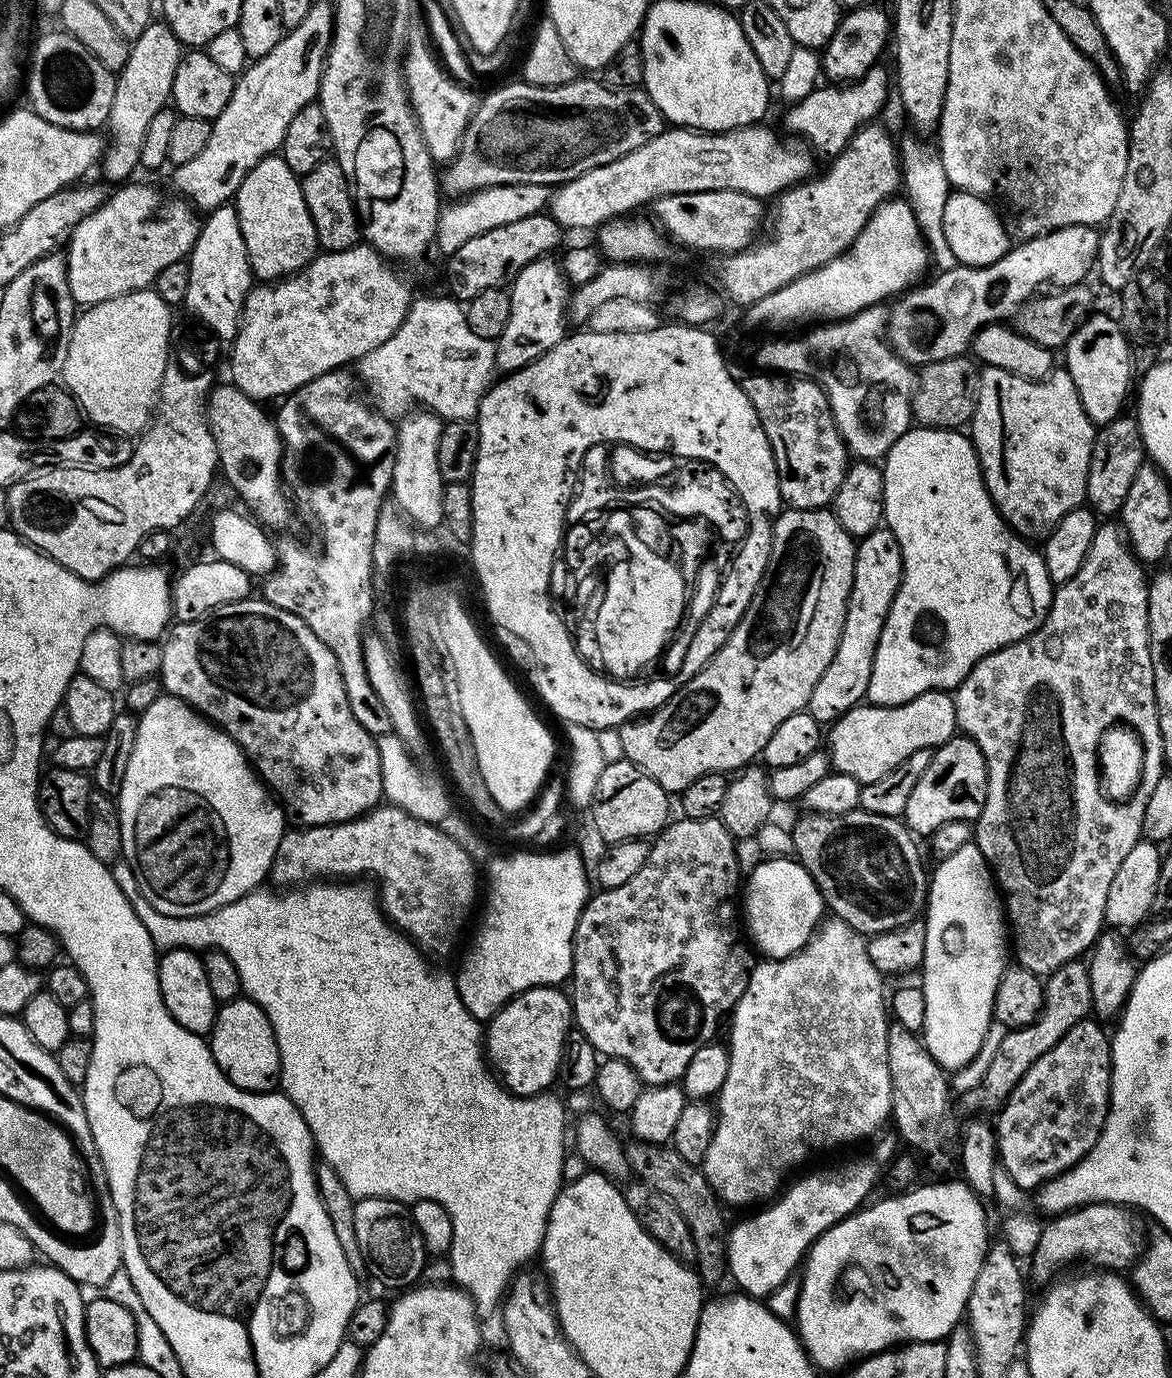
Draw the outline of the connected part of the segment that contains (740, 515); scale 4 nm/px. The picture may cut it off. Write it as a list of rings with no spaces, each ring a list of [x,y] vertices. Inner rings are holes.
[[[701,460],[683,461],[673,475],[674,484],[650,485],[650,498],[660,498],[662,506],[680,518],[699,518],[707,525],[716,528],[717,534],[726,542],[739,545],[748,533],[748,515],[742,500],[733,491],[725,477],[716,467]],[[680,468],[680,470],[679,470]],[[713,525],[713,526],[712,526]]]

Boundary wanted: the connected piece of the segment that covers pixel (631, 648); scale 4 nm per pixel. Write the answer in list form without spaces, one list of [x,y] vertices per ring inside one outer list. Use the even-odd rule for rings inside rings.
[[[635,549],[636,557],[632,564],[627,567],[623,567],[618,570],[617,573],[612,573],[612,579],[608,583],[608,593],[605,593],[605,602],[601,605],[600,612],[590,612],[590,622],[592,622],[592,640],[596,643],[596,652],[600,655],[600,664],[599,667],[603,669],[607,675],[621,681],[627,681],[629,678],[636,678],[640,671],[643,670],[647,664],[652,664],[661,659],[662,653],[665,648],[668,646],[669,640],[676,635],[678,629],[681,627],[682,621],[685,619],[685,609],[686,609],[686,594],[684,596],[684,583],[686,582],[685,573],[677,575],[676,571],[680,569],[680,566],[677,568],[672,568],[671,559],[665,555],[663,551],[657,555],[652,555],[652,552],[647,550],[638,550]]]

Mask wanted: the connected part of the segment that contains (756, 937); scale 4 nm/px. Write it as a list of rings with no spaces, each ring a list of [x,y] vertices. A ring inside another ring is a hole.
[[[764,858],[761,861],[746,876],[746,887],[742,892],[742,920],[751,943],[757,949],[760,947],[767,959],[781,960],[806,946],[825,919],[826,905],[814,878],[810,878],[799,860]]]

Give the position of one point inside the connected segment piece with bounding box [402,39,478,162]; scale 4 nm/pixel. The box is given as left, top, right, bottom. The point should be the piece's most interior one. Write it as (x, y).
(443, 109)

